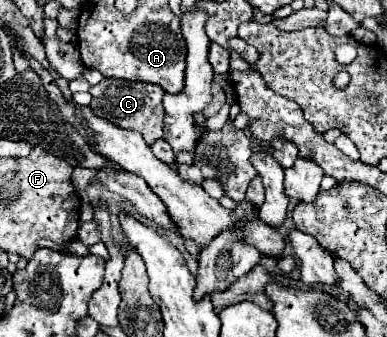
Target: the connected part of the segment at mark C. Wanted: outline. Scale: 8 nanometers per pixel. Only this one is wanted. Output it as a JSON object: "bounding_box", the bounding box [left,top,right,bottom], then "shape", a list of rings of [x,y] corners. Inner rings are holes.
{"bounding_box":[89,78,165,146],"shape":[[[103,78],[97,86],[91,86],[89,92],[93,94],[91,108],[95,110],[97,116],[107,118],[109,122],[113,122],[121,128],[141,132],[149,146],[153,144],[153,140],[163,136],[163,106],[161,106],[161,100],[163,100],[165,92],[157,84]]]}

